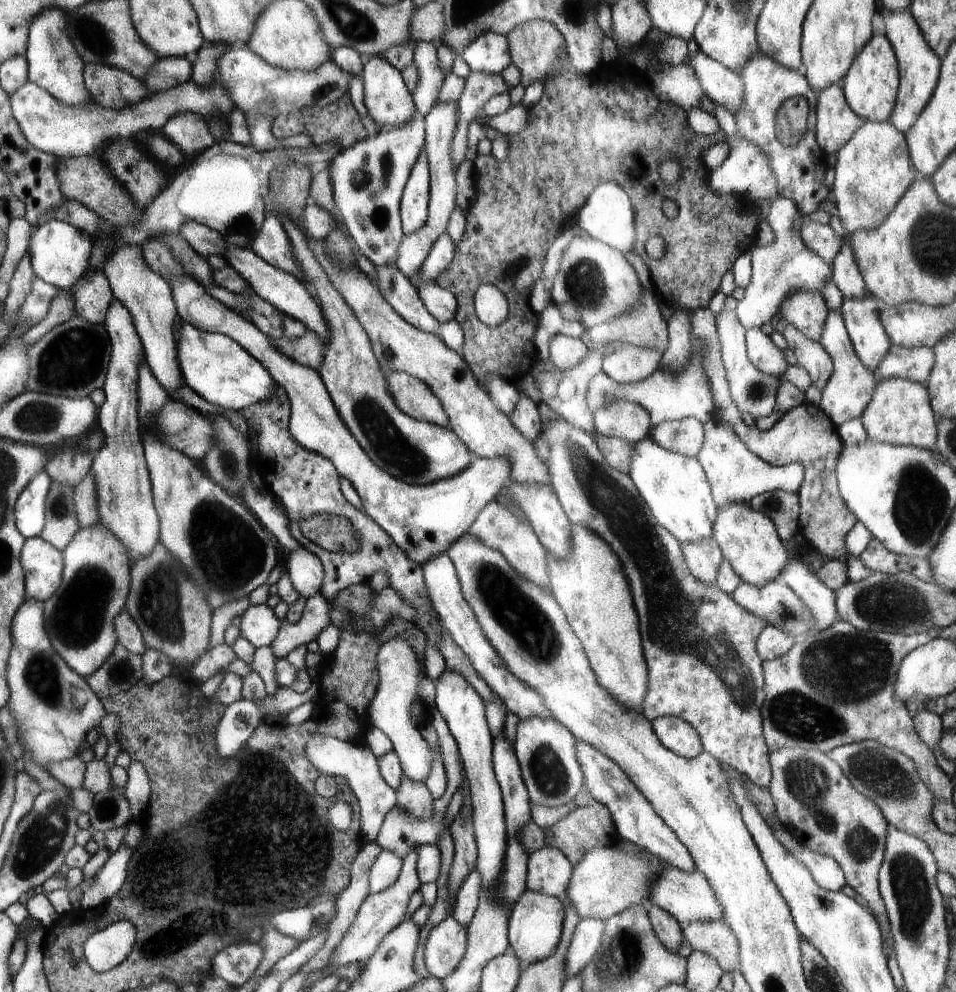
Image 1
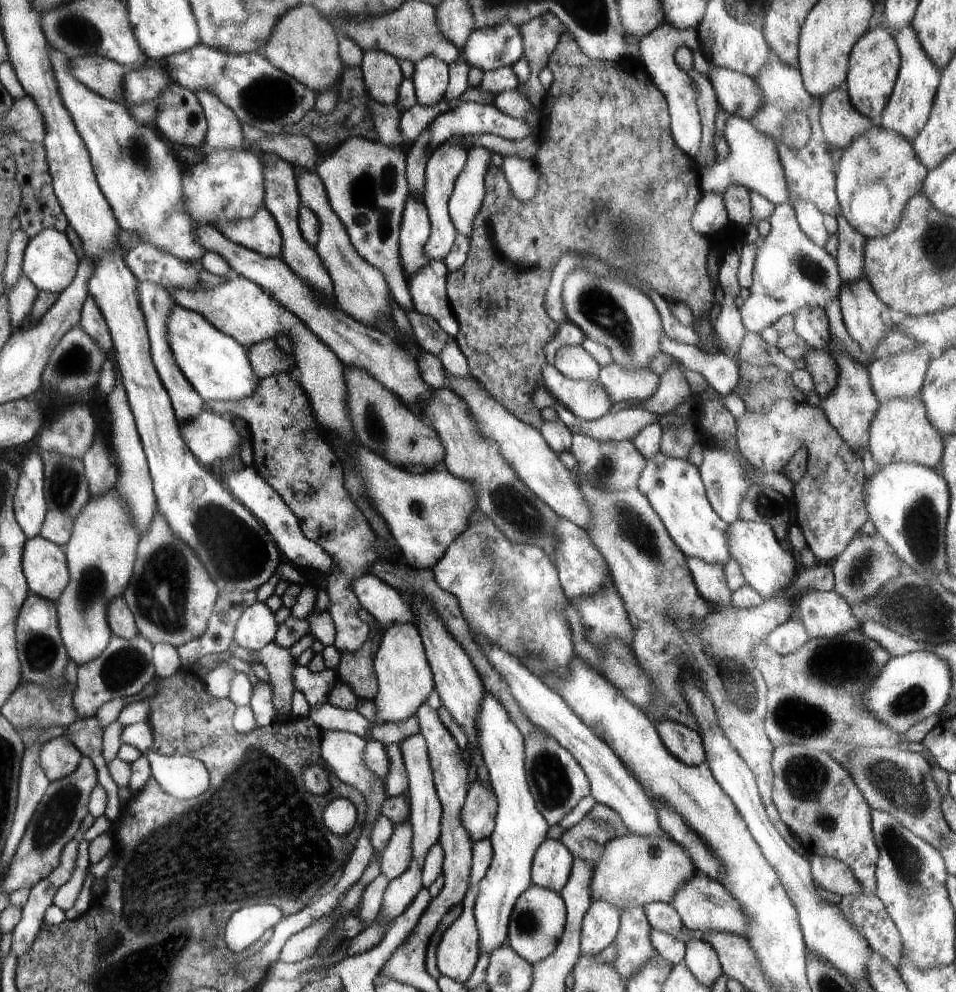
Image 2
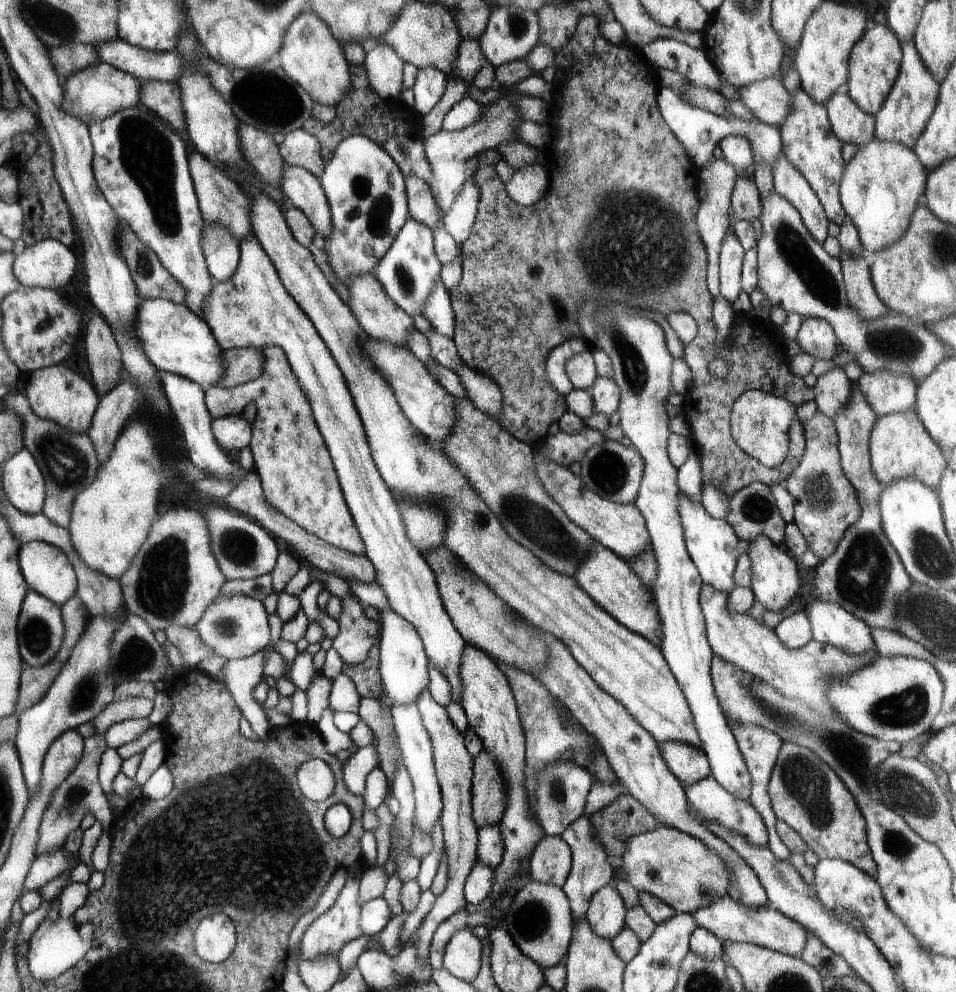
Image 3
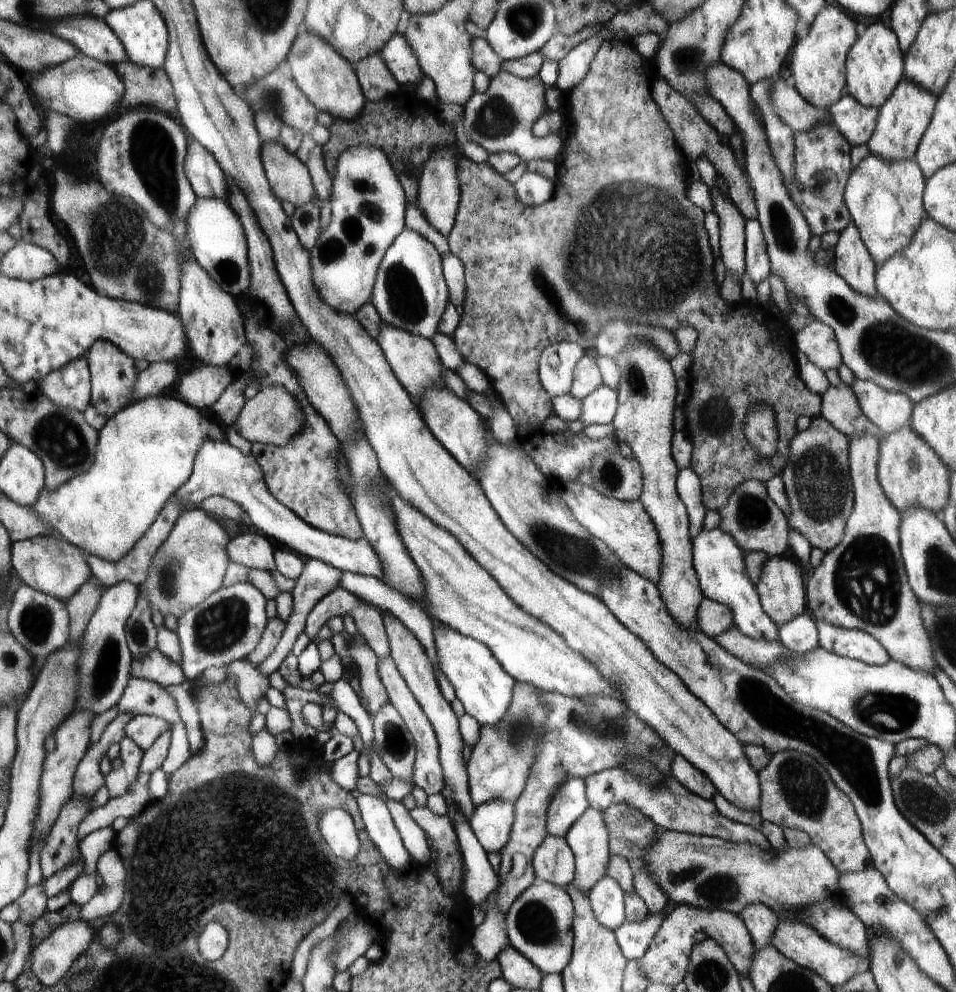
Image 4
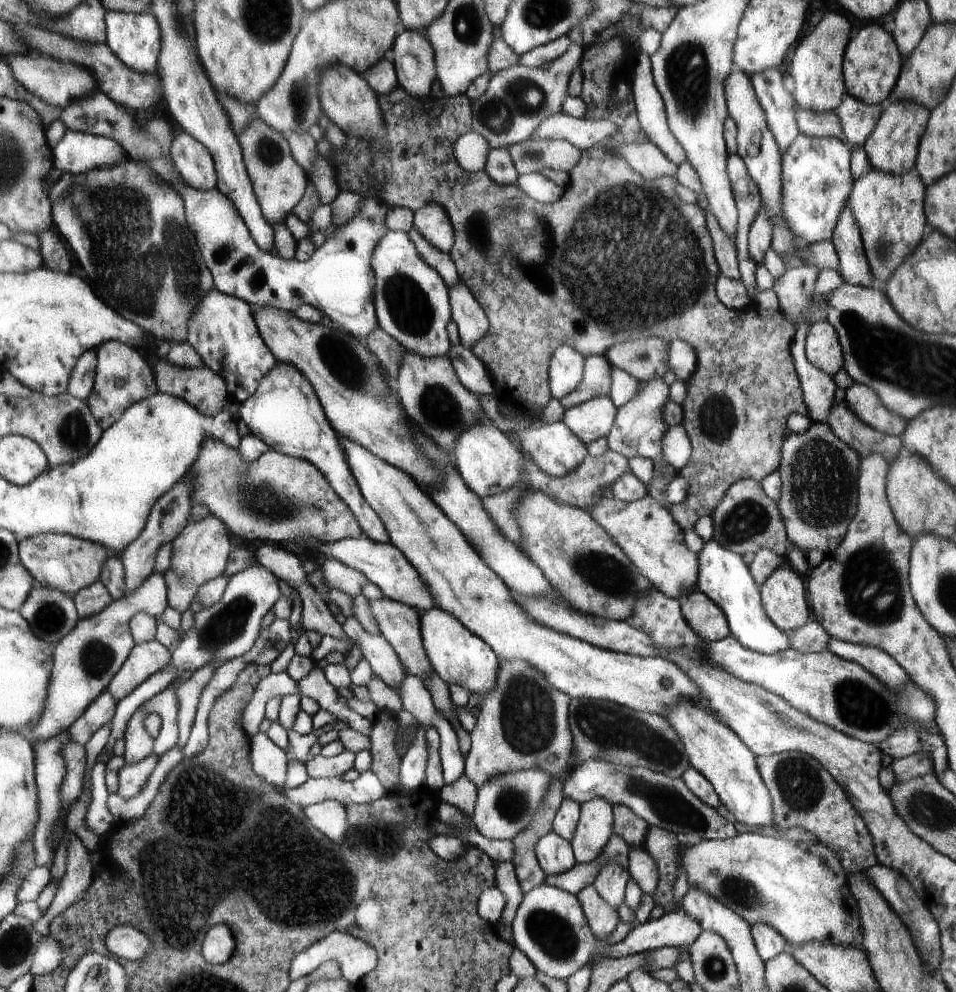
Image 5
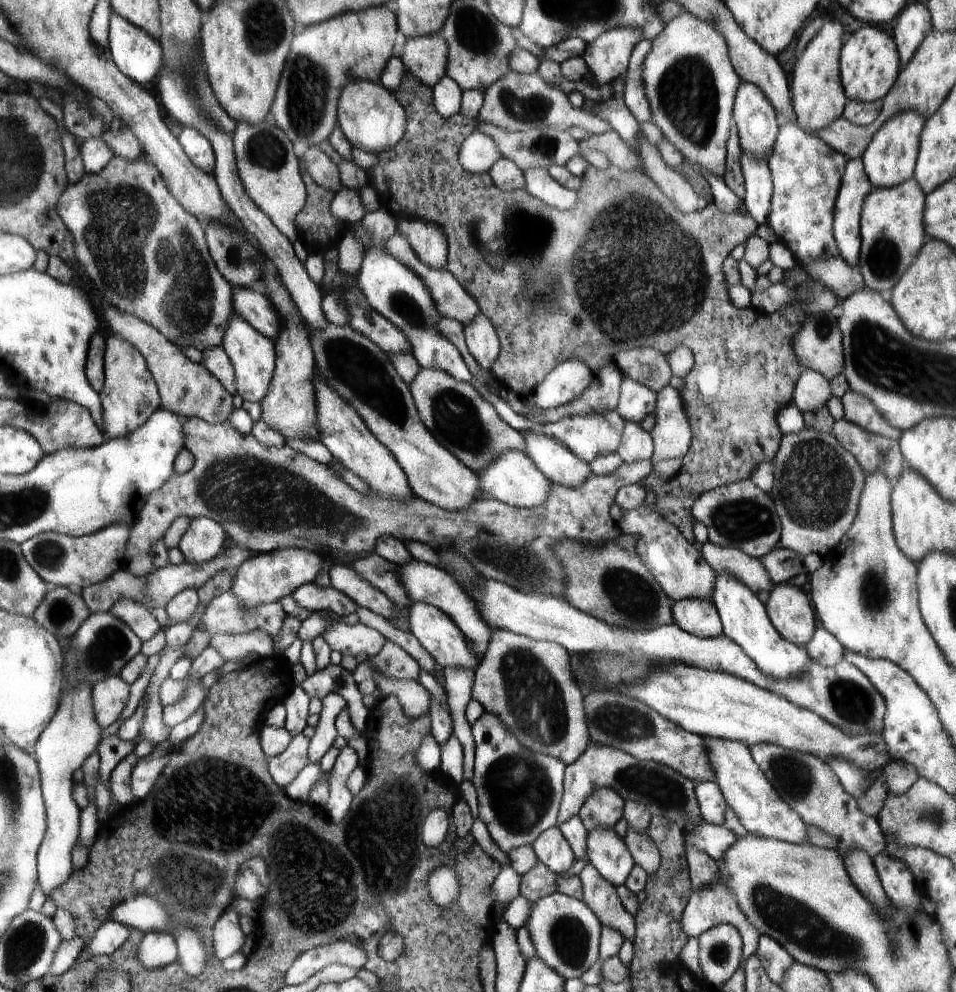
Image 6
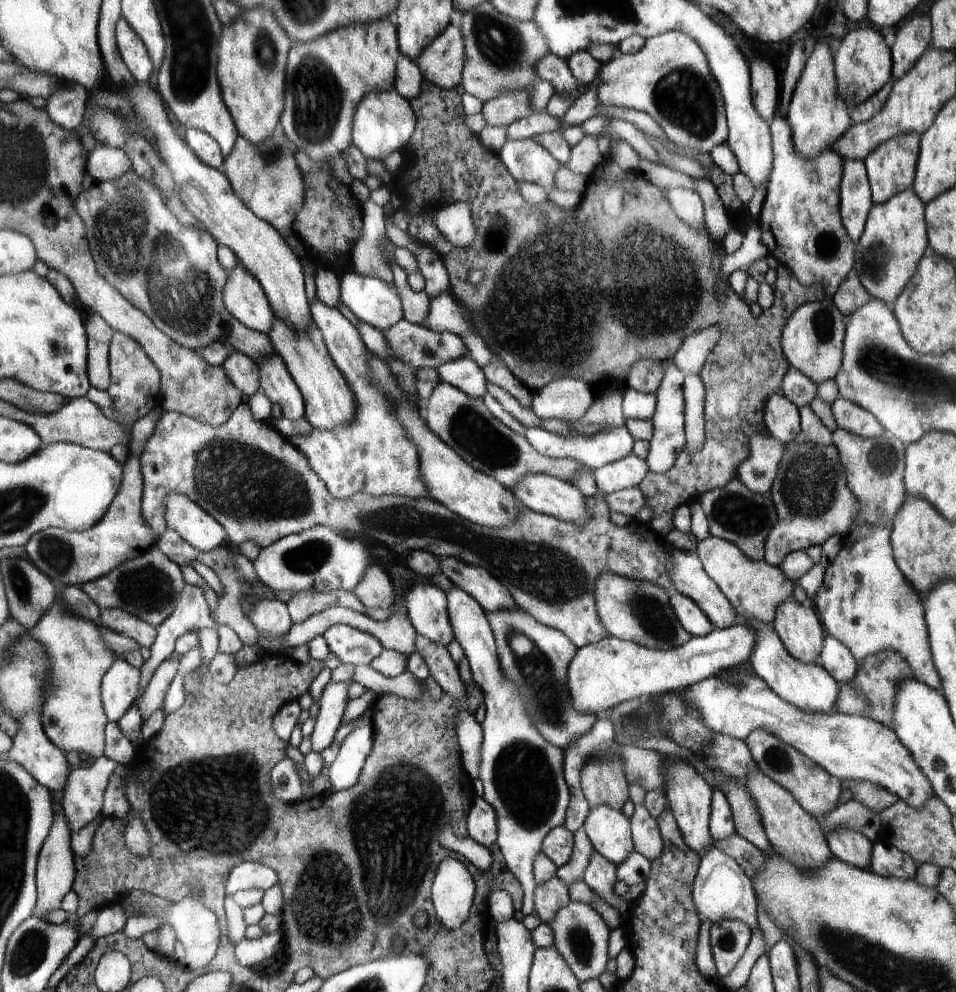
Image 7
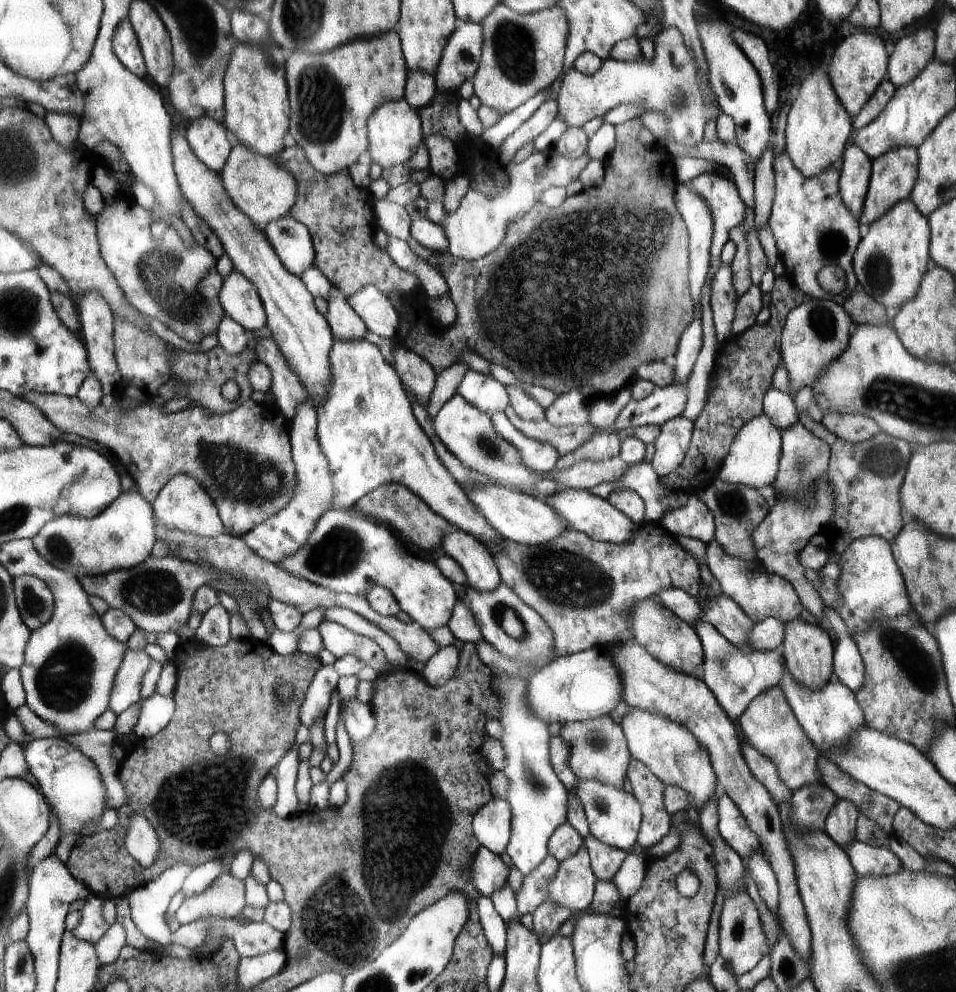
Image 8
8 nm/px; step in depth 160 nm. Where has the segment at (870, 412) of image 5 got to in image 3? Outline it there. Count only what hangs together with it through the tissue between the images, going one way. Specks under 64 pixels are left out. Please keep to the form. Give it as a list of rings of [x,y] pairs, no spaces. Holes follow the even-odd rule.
[[[888,371],[863,373],[856,384],[857,388],[866,397],[866,400],[869,401],[870,408],[873,408],[878,417],[911,410],[916,407],[918,385],[910,375],[893,375]]]

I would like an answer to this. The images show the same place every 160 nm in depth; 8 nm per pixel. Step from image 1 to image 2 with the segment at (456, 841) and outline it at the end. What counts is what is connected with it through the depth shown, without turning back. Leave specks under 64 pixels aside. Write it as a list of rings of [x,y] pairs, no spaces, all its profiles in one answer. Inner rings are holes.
[[[480,779],[469,786],[465,803],[461,808],[461,821],[469,832],[473,844],[485,839],[496,830],[496,814],[499,804],[490,783],[483,783]]]

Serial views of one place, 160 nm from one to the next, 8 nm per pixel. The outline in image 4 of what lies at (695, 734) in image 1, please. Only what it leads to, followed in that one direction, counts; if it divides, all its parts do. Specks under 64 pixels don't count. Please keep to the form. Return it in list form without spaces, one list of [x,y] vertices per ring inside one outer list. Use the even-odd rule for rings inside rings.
[[[676,754],[672,764],[672,774],[680,784],[683,784],[690,792],[706,800],[713,800],[717,792],[713,781],[709,779],[697,766],[690,764],[682,755]]]

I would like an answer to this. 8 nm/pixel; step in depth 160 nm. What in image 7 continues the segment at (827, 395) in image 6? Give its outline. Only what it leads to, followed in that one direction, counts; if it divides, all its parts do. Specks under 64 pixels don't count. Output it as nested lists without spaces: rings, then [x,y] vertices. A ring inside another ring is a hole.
[[[793,366],[786,371],[784,379],[781,382],[780,392],[788,399],[794,406],[801,409],[814,399],[817,391],[817,384],[808,378],[802,371],[796,370]]]

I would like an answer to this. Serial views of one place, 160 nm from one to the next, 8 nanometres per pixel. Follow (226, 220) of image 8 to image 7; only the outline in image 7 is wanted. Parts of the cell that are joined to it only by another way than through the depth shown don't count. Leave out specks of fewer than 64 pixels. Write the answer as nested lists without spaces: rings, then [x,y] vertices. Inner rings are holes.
[[[273,315],[273,326],[267,334],[272,341],[276,354],[283,360],[289,373],[296,381],[305,401],[305,418],[312,428],[332,430],[347,425],[356,412],[357,404],[353,391],[341,369],[337,367],[330,352],[327,351],[321,330],[312,323],[305,329],[295,329],[282,317]]]

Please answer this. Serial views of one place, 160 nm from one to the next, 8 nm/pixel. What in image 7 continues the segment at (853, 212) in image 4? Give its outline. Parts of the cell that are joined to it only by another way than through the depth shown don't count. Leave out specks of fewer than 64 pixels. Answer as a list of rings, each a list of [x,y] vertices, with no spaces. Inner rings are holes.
[[[906,189],[886,203],[873,203],[873,208],[869,212],[868,222],[865,224],[864,234],[856,244],[856,256],[854,271],[862,286],[869,292],[874,299],[884,301],[887,306],[892,306],[899,296],[904,292],[909,280],[917,274],[919,264],[924,257],[924,250],[928,246],[926,232],[929,232],[929,226],[926,226],[927,220],[924,220],[924,202],[917,195],[914,189]]]

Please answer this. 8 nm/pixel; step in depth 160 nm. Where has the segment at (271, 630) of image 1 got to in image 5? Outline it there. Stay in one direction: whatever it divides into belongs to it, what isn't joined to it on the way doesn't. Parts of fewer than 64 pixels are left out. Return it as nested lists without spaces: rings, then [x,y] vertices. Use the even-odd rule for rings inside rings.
[[[252,565],[232,575],[220,601],[195,614],[191,629],[173,650],[169,665],[164,670],[155,672],[118,702],[111,720],[111,734],[103,749],[107,760],[105,763],[115,756],[115,743],[123,738],[128,721],[137,707],[168,688],[185,670],[194,673],[213,660],[226,662],[248,652],[260,634],[262,617],[273,610],[280,598],[279,578],[262,565]]]

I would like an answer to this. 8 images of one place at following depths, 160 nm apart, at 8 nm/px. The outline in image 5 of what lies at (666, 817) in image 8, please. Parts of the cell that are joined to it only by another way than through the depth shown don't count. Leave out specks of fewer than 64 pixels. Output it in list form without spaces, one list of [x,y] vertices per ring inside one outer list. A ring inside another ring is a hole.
[[[632,847],[629,850],[629,861],[627,871],[630,873],[643,894],[654,896],[659,881],[659,872],[656,862],[650,856],[650,853],[644,847]]]

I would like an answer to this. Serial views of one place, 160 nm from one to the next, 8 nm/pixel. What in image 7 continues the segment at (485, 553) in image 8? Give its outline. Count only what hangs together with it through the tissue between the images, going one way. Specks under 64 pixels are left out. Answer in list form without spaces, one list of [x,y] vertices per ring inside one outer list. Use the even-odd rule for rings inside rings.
[[[443,557],[439,560],[441,572],[469,594],[484,609],[496,612],[500,609],[518,609],[512,594],[485,568],[474,566],[458,557]]]

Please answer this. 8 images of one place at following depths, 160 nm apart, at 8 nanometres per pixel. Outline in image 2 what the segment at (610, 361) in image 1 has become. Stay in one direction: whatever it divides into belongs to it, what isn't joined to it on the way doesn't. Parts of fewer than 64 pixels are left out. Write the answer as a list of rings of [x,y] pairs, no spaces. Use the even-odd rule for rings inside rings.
[[[614,362],[600,369],[600,384],[603,385],[613,403],[622,400],[644,401],[659,387],[660,377],[650,369],[631,373]]]

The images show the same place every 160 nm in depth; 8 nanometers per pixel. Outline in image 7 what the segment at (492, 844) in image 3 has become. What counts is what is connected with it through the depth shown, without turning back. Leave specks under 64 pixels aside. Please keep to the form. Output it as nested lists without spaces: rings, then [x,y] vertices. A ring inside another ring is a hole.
[[[453,586],[449,594],[450,620],[454,625],[454,638],[464,649],[464,656],[468,658],[473,682],[479,685],[485,695],[486,716],[481,723],[483,732],[482,754],[479,766],[479,779],[484,788],[480,795],[496,811],[497,841],[495,849],[500,849],[508,868],[513,872],[517,881],[522,885],[523,903],[521,912],[532,914],[535,910],[535,882],[532,873],[532,863],[540,852],[544,840],[554,827],[565,824],[565,818],[570,803],[570,788],[564,777],[564,750],[547,741],[534,724],[527,708],[525,698],[519,691],[519,686],[509,679],[502,670],[499,660],[496,637],[489,625],[484,609],[469,594],[460,587]]]

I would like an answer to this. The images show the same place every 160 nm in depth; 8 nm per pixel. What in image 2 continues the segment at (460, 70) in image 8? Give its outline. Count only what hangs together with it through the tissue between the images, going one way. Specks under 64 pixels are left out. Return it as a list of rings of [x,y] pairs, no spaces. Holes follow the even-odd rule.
[[[366,49],[360,67],[367,96],[381,104],[397,106],[400,86],[406,78],[396,57],[380,49]]]

